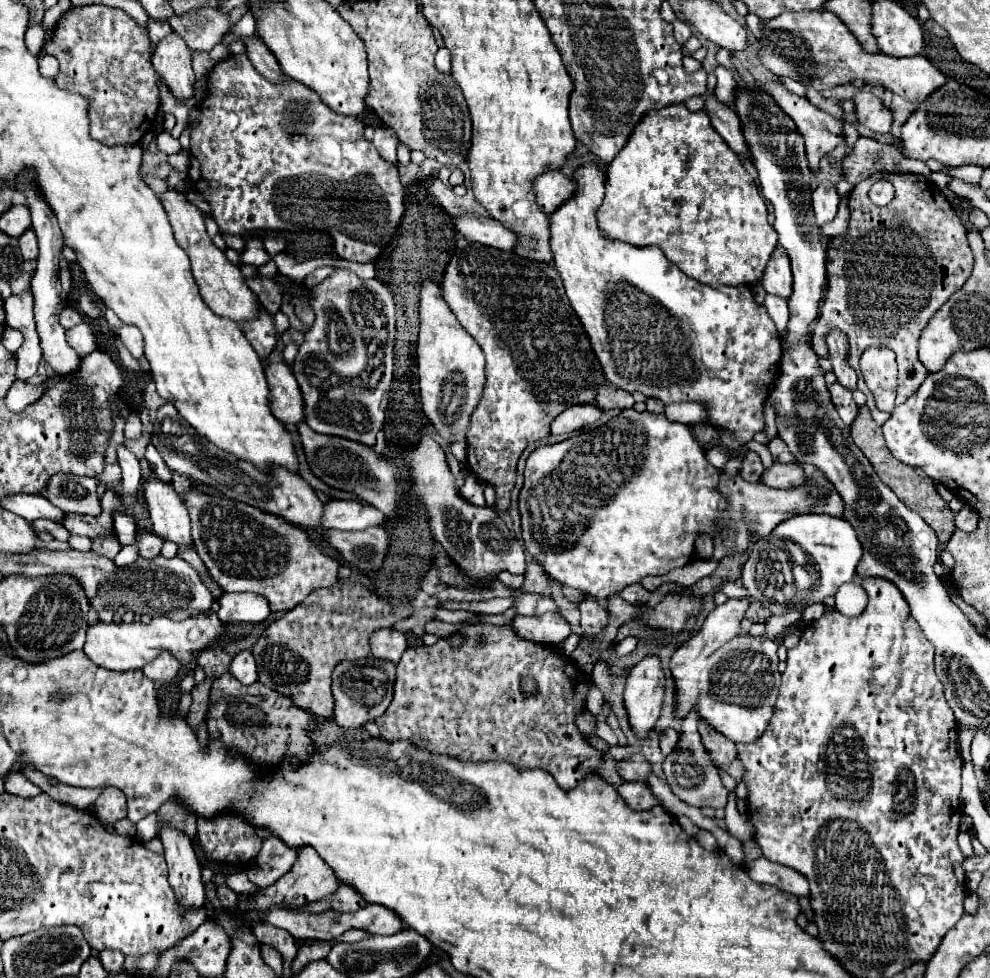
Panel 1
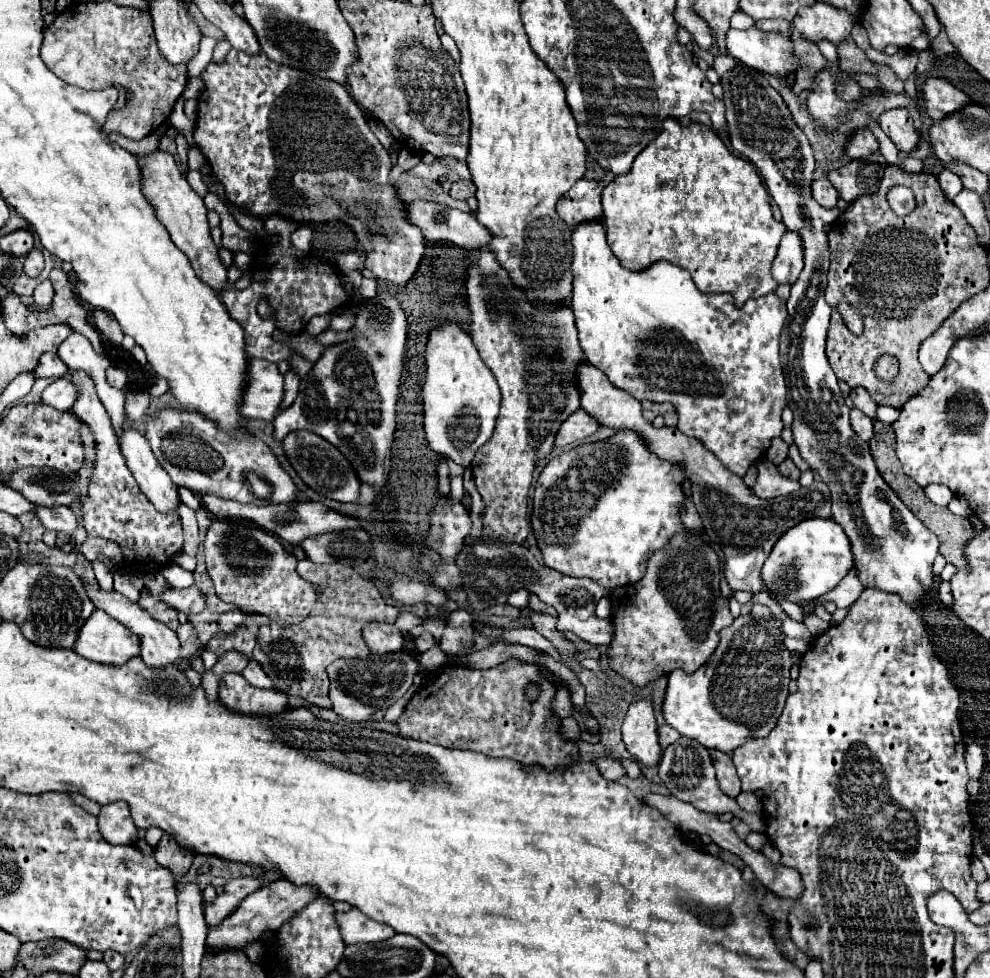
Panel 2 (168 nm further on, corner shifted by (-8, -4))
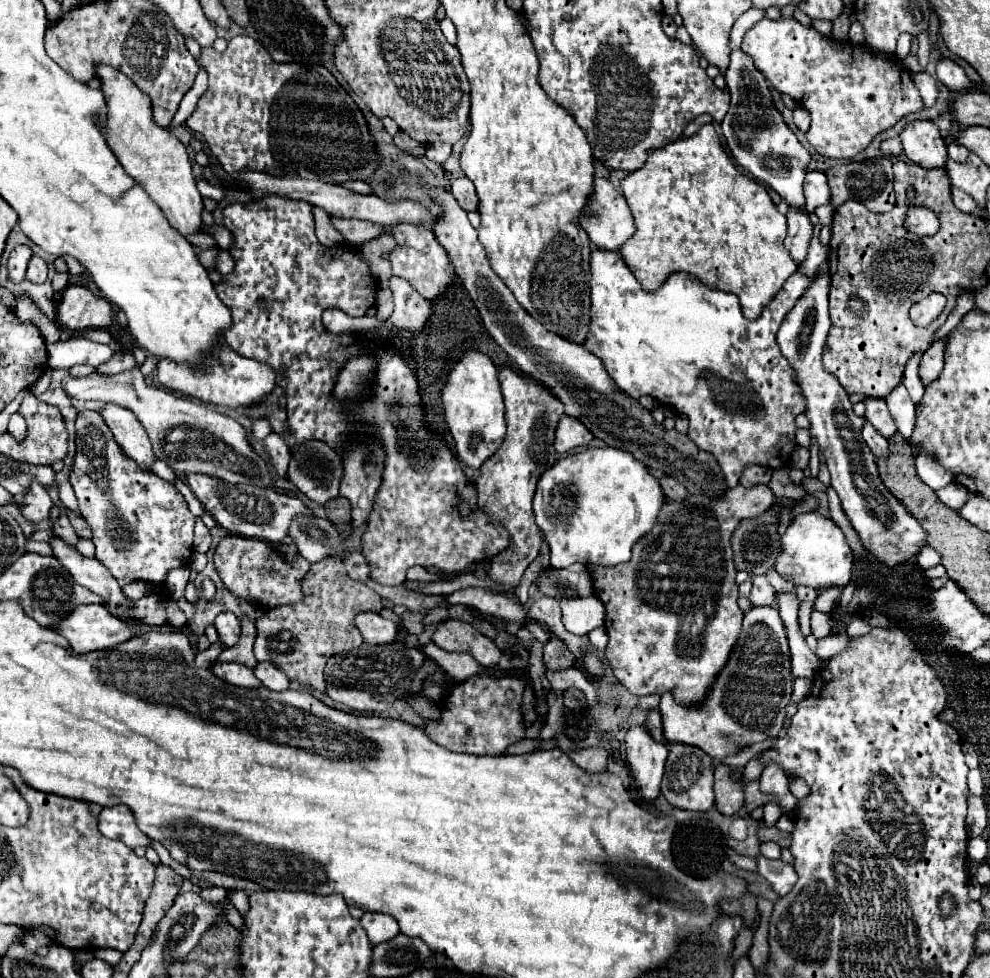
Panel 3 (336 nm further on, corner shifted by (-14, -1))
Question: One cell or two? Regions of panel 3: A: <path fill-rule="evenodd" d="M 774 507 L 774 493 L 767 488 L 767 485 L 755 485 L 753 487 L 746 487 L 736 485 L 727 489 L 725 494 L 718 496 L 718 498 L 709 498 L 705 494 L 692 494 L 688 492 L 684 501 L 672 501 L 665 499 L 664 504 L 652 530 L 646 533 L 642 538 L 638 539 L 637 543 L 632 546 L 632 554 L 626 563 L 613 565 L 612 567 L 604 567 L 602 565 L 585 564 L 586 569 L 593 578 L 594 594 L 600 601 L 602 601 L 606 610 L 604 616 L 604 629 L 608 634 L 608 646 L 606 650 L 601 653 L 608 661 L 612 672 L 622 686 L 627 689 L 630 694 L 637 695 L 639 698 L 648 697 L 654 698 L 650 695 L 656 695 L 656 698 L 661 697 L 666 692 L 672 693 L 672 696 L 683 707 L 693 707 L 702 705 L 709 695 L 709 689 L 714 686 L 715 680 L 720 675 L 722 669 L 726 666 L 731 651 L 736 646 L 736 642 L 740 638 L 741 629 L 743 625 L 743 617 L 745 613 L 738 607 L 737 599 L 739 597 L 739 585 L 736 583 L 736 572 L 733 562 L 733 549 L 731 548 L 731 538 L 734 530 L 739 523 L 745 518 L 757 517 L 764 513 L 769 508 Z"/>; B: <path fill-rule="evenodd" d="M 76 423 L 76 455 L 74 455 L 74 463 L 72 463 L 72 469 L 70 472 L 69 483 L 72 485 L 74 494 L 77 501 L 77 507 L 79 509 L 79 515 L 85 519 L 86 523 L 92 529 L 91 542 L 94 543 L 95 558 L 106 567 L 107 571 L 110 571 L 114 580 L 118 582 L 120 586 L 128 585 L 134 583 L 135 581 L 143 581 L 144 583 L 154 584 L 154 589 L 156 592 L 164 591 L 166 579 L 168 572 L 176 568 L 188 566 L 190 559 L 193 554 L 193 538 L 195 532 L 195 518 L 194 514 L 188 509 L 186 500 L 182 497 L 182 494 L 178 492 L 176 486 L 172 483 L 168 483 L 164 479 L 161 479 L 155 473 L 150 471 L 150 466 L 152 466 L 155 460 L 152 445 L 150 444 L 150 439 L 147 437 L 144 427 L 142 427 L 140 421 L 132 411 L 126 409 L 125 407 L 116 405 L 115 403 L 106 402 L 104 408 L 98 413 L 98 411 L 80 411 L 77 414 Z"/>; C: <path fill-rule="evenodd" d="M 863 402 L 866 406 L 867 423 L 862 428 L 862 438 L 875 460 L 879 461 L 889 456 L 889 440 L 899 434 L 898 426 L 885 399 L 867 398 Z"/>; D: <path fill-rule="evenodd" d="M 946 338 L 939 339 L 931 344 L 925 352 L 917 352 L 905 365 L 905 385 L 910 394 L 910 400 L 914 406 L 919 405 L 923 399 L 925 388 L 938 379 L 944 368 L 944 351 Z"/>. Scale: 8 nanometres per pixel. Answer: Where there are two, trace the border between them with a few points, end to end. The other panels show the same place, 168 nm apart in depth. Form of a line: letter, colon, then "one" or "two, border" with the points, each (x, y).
A: one
B: two, border (99, 413), (109, 428), (114, 441), (122, 451), (136, 463), (149, 470)
C: two, border (867, 422), (878, 431), (888, 440)
D: two, border (923, 352), (916, 372), (924, 388)

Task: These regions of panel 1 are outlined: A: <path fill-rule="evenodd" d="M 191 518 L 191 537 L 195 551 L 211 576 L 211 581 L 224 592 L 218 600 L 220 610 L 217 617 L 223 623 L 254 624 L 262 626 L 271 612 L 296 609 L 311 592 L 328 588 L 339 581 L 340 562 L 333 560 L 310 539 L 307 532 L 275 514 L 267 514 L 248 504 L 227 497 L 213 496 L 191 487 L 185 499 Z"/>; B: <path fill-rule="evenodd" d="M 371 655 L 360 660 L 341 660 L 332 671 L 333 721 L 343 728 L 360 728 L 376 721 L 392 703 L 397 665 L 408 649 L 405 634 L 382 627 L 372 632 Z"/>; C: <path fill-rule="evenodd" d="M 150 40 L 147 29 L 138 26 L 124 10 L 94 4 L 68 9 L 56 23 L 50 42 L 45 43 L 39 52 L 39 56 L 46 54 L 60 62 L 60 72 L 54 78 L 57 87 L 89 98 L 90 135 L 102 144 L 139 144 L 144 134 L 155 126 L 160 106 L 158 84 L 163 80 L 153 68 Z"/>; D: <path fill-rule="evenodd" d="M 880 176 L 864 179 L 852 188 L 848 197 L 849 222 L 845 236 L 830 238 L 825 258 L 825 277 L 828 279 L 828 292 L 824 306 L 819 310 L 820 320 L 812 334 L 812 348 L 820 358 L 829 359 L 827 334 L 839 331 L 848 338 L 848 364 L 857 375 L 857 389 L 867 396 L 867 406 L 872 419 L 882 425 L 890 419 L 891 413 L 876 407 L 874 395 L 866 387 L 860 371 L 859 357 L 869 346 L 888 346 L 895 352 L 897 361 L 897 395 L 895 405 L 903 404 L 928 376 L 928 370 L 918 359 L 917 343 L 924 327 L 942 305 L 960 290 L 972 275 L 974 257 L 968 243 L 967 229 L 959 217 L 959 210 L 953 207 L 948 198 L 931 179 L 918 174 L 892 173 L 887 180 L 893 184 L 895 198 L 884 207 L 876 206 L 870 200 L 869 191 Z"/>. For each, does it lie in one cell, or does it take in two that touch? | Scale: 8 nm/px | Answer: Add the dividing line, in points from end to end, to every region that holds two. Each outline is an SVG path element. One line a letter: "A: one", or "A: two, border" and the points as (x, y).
A: two, border (224, 593), (257, 593), (267, 602), (268, 608), (271, 611)
B: two, border (371, 655), (389, 659), (397, 664)
C: one
D: one

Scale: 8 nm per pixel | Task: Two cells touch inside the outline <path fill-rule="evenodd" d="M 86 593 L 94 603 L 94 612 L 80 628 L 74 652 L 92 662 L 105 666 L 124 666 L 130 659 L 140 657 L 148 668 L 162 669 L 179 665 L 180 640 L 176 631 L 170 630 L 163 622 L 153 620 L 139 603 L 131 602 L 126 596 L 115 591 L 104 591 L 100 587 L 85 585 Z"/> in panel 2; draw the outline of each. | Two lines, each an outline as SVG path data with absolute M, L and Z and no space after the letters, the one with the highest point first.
M85 585L86 593L94 603L95 609L104 610L114 620L121 622L121 625L127 626L131 632L137 634L141 640L140 658L144 661L148 668L162 669L171 665L179 665L181 660L180 655L180 640L176 637L176 631L170 630L163 622L153 620L146 610L143 610L139 603L131 602L126 596L115 591L104 591L100 587Z
M94 609L80 628L73 649L86 660L121 667L140 656L141 640L104 610Z

